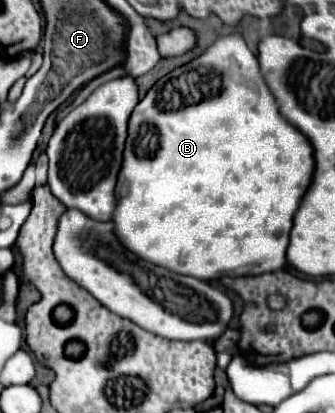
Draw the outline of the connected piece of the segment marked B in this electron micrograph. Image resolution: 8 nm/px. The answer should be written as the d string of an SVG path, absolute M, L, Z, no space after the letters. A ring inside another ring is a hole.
M230 33L220 37L212 47L208 47L200 57L192 59L190 63L170 71L162 79L158 79L144 99L138 101L134 107L130 121L128 121L128 141L124 147L122 167L118 171L116 183L116 209L112 215L114 235L122 245L138 255L140 259L170 269L172 273L192 275L204 281L218 281L224 275L260 275L264 271L276 271L286 267L286 247L288 247L288 233L292 229L292 217L300 205L302 195L310 185L310 177L314 171L314 157L312 147L298 129L294 129L278 111L278 105L272 93L266 89L266 83L258 69L258 59L248 49L244 37L240 33ZM120 189L128 189L126 195L120 195Z

